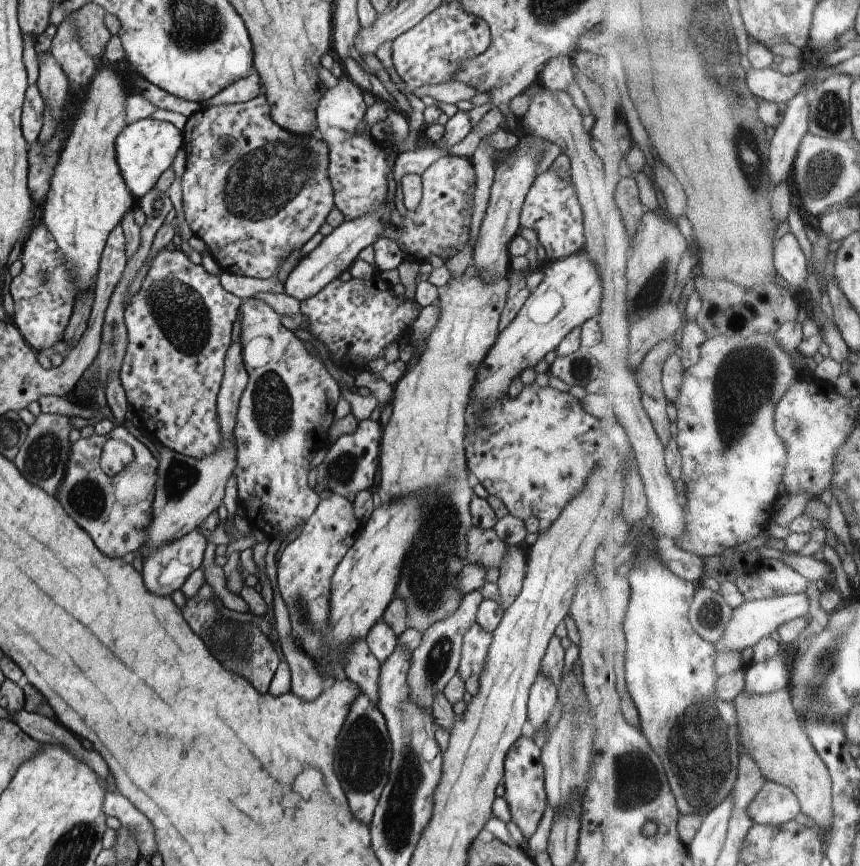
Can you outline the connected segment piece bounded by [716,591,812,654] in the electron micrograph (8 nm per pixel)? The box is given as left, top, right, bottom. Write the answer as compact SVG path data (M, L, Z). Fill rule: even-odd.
M807 591L804 594L782 595L757 601L747 600L743 606L735 609L732 622L730 622L726 629L726 634L716 642L718 654L742 652L751 646L754 647L762 638L770 636L772 632L776 632L787 622L802 616L809 616L810 610L812 610L812 598L808 596Z

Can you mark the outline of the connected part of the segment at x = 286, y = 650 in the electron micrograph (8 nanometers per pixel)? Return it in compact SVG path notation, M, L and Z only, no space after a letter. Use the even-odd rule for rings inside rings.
M280 591L274 593L273 600L272 608L274 608L274 618L276 618L278 642L280 642L280 648L291 672L291 692L306 702L312 702L323 693L322 676L318 674L316 666L295 643L288 609L280 596Z

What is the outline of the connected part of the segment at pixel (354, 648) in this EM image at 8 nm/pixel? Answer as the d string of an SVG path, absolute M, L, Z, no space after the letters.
M358 638L352 642L350 652L346 654L344 664L346 680L356 684L362 695L366 695L372 704L378 702L378 676L380 676L380 662L370 652L365 638Z

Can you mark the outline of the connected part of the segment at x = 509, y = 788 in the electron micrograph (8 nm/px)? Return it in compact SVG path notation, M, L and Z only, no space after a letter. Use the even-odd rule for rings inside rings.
M520 735L520 738L510 746L510 750L504 760L504 776L502 783L510 808L512 821L520 828L523 836L528 840L534 832L544 810L546 810L547 794L545 792L546 772L542 764L542 754L539 741L533 737Z

